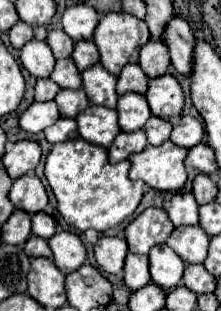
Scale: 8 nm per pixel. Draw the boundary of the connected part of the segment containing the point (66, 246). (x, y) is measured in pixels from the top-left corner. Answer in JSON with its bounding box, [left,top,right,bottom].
[47,232,85,274]

